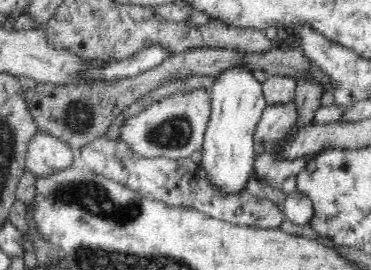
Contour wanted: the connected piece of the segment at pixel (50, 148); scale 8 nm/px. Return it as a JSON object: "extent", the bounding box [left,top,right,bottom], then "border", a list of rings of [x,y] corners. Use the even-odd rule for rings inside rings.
{"extent":[25,129,73,179],"border":[[[40,129],[30,139],[25,158],[28,171],[41,179],[72,166],[73,155],[70,145]]]}

